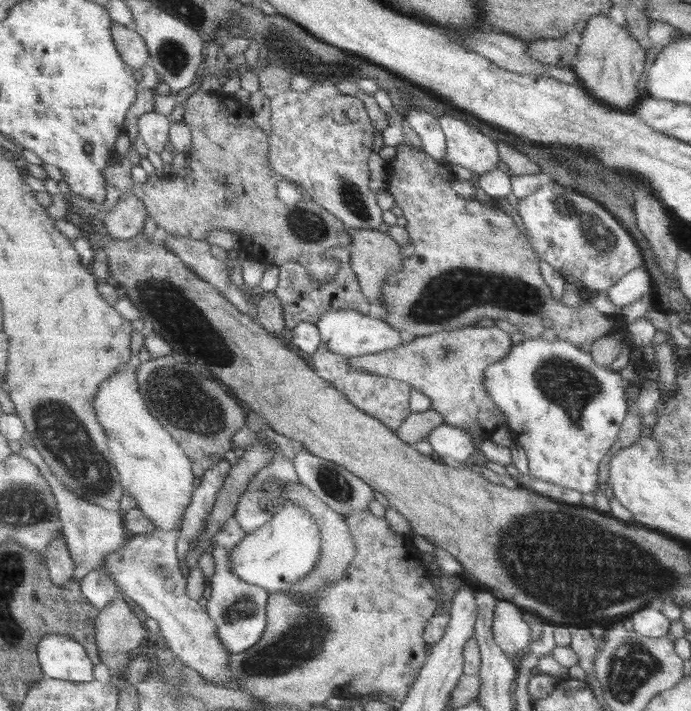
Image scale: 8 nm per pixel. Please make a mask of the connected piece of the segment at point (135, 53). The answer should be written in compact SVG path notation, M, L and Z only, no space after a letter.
M115 22L113 35L126 63L138 71L150 63L152 56L148 43L136 28Z

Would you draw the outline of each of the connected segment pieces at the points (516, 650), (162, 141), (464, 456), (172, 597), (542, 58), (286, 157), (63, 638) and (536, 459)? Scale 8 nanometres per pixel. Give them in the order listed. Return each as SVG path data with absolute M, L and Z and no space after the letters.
M501 600L495 614L496 640L511 659L518 660L530 648L531 632L528 623L523 619L524 611L510 601Z
M147 112L140 117L141 137L146 142L149 150L157 153L164 152L170 142L170 128L173 122L170 116L160 112Z
M446 424L436 428L429 437L429 441L434 451L443 459L456 459L462 464L467 464L477 448L476 439L472 437L472 433Z
M183 522L176 531L136 535L122 550L108 556L100 567L112 575L128 600L134 600L148 617L157 620L162 642L174 651L181 664L197 670L215 686L239 690L240 684L231 666L232 654L218 634L217 622L207 607L188 596L188 577L184 577L178 558L182 525Z
M539 38L526 42L530 58L538 60L544 66L552 65L560 69L571 68L572 59L577 56L579 45L564 39Z
M318 80L313 84L313 88L309 92L298 92L296 89L292 88L286 92L280 93L276 98L271 101L272 110L272 135L271 135L271 147L273 152L271 152L271 169L276 171L280 175L284 175L289 181L292 181L298 186L304 185L305 189L314 197L314 200L327 208L330 212L333 212L336 217L340 218L348 227L354 229L368 229L368 230L378 230L382 224L385 223L385 211L382 210L382 206L378 204L378 193L374 192L370 188L370 154L374 152L374 138L376 138L376 126L372 124L372 118L368 114L368 109L366 109L366 104L362 98L356 96L342 94L338 90L338 86L332 82L332 80Z
M49 634L39 646L44 674L57 680L93 682L94 661L80 641L66 634Z
M525 338L510 354L486 369L486 386L510 419L512 442L528 456L530 475L582 494L595 492L600 461L616 443L627 416L624 392L627 381L609 367L597 365L590 351L568 341Z

